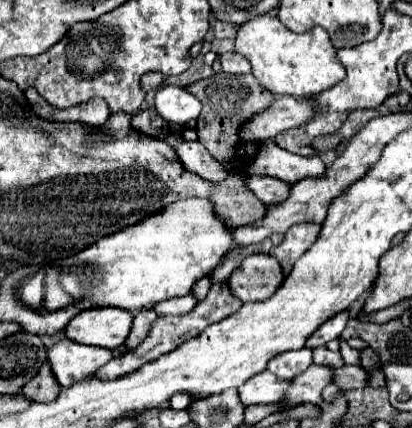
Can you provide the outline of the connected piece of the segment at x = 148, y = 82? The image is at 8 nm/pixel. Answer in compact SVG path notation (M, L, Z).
M147 73L147 75L143 75L143 89L145 91L153 91L153 89L157 89L161 83L163 83L163 75L161 73Z

